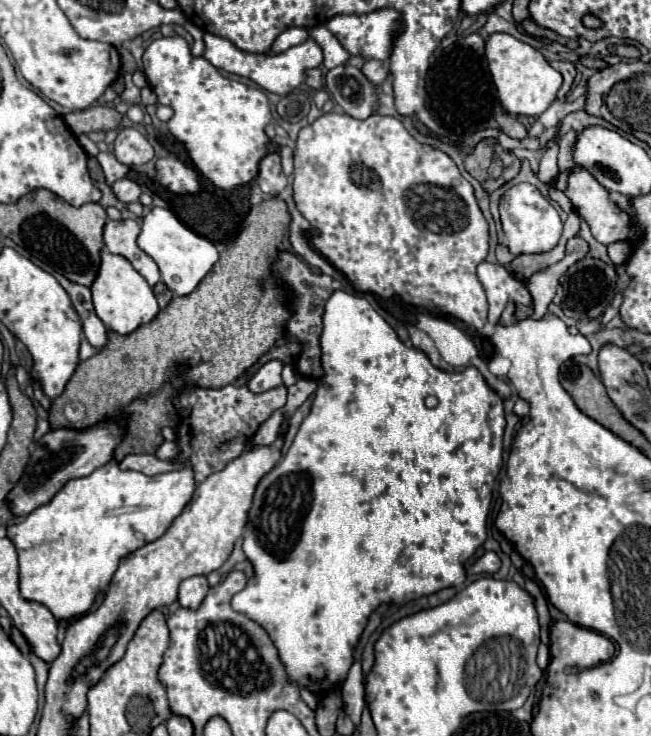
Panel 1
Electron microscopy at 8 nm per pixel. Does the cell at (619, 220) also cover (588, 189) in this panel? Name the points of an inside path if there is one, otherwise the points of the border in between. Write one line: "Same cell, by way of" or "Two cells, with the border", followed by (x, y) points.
Same cell, by way of (604, 207)

